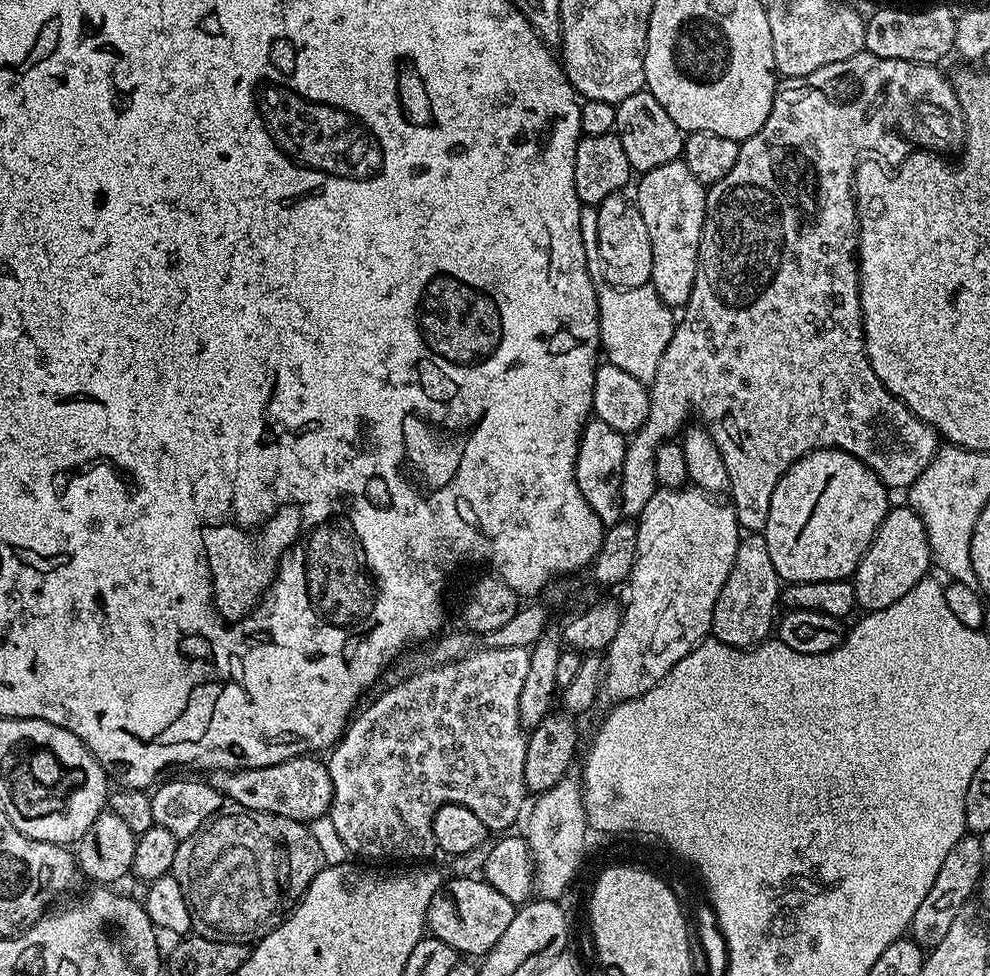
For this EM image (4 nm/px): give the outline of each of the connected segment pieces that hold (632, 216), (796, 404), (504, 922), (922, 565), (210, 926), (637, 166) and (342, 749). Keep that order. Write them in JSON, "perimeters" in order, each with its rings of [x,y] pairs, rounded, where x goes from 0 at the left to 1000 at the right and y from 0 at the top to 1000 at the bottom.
{"perimeters":[[[[620,198],[603,210],[604,219],[604,256],[607,269],[607,284],[611,290],[620,295],[646,295],[658,288],[660,277],[660,253],[657,252],[656,237],[648,219],[637,206],[629,202],[629,198]]],[[[871,52],[863,55],[863,59],[855,59],[851,64],[842,64],[830,68],[826,72],[822,72],[822,76],[814,76],[813,78],[802,78],[793,81],[791,85],[784,91],[784,99],[778,109],[778,121],[774,121],[774,125],[770,125],[770,133],[766,133],[766,137],[762,137],[757,143],[751,144],[745,158],[745,166],[741,166],[741,170],[737,173],[737,178],[733,178],[733,182],[729,182],[725,186],[721,186],[714,194],[715,202],[713,203],[713,219],[711,220],[711,231],[709,232],[709,244],[705,252],[705,277],[701,285],[701,297],[697,301],[695,310],[689,317],[689,323],[686,325],[681,342],[677,346],[677,355],[673,355],[673,363],[669,363],[669,371],[665,371],[665,383],[661,383],[661,391],[657,394],[657,424],[653,428],[653,432],[647,436],[646,442],[641,444],[633,452],[634,460],[632,461],[632,469],[628,473],[628,518],[630,519],[630,529],[634,531],[645,530],[646,525],[653,518],[653,514],[657,514],[657,510],[665,503],[663,494],[663,483],[661,482],[661,473],[663,472],[663,463],[669,456],[682,452],[684,448],[690,444],[693,435],[696,433],[695,425],[700,422],[701,425],[707,426],[706,433],[717,445],[717,449],[721,449],[721,457],[725,457],[725,462],[729,465],[729,473],[733,473],[733,486],[735,487],[735,504],[737,518],[743,524],[743,533],[748,539],[748,542],[756,547],[771,546],[774,539],[774,527],[778,527],[778,506],[782,506],[782,498],[786,498],[786,494],[790,490],[790,486],[794,486],[794,482],[798,482],[798,477],[802,473],[806,473],[806,469],[810,469],[814,465],[818,465],[827,459],[845,459],[855,465],[859,465],[863,469],[867,469],[873,474],[876,480],[881,483],[885,489],[893,496],[894,500],[904,502],[916,502],[921,499],[921,495],[927,490],[927,486],[931,486],[931,482],[935,480],[945,468],[947,462],[947,445],[938,434],[932,434],[911,411],[903,408],[903,404],[899,404],[899,400],[895,400],[895,395],[891,395],[891,391],[887,387],[887,383],[883,383],[883,379],[877,370],[877,364],[873,358],[873,331],[871,330],[871,318],[869,317],[869,277],[867,274],[867,263],[865,261],[865,243],[867,241],[867,226],[865,223],[865,202],[863,200],[863,177],[867,167],[867,161],[876,148],[881,148],[881,142],[884,141],[884,134],[879,133],[883,127],[883,119],[881,123],[881,102],[885,105],[892,103],[895,96],[900,94],[912,96],[919,100],[935,100],[943,103],[944,107],[954,107],[956,109],[964,109],[966,105],[967,91],[962,90],[962,86],[956,79],[949,75],[951,71],[944,66],[924,66],[923,64],[915,64],[914,61],[900,61],[899,59],[887,59],[883,55]]],[[[465,898],[454,906],[452,903],[434,924],[430,951],[435,958],[451,965],[451,969],[459,969],[463,977],[469,978],[470,975],[473,978],[470,981],[485,982],[501,968],[503,961],[507,961],[521,931],[522,927],[517,926],[515,920],[503,916],[503,912],[499,912],[492,902],[476,902],[473,898]]],[[[916,518],[898,519],[895,531],[860,591],[866,624],[878,628],[903,621],[911,609],[923,605],[923,600],[927,600],[927,596],[938,589],[941,581],[937,548],[929,528]]],[[[223,831],[216,839],[209,840],[196,855],[192,855],[187,861],[179,864],[176,887],[172,895],[180,904],[180,908],[184,908],[184,916],[188,920],[194,942],[194,955],[197,958],[216,965],[240,965],[255,969],[260,963],[264,963],[266,959],[276,955],[286,945],[288,939],[307,921],[308,912],[313,908],[315,901],[323,894],[327,885],[327,876],[323,874],[321,863],[315,858],[315,849],[310,843],[283,836],[280,832],[234,831],[238,832]]],[[[654,92],[644,96],[636,96],[636,100],[622,108],[622,130],[620,132],[624,145],[628,145],[628,154],[636,165],[639,177],[649,178],[665,170],[673,170],[673,166],[688,163],[691,158],[692,136],[681,129],[681,121],[669,113],[665,100]]],[[[489,664],[486,667],[486,672],[480,676],[480,671],[474,670],[467,676],[460,676],[457,680],[445,680],[443,682],[434,682],[430,684],[430,689],[424,689],[421,693],[416,693],[413,697],[408,698],[406,701],[400,702],[398,705],[392,706],[390,709],[386,710],[368,731],[365,728],[363,733],[359,735],[353,741],[348,751],[343,755],[342,762],[338,766],[334,767],[333,774],[335,776],[330,776],[329,782],[331,785],[331,792],[333,793],[333,801],[337,805],[337,814],[335,815],[335,826],[333,829],[333,835],[335,841],[337,842],[337,850],[341,850],[341,859],[345,859],[345,863],[351,867],[353,874],[357,878],[369,877],[369,882],[380,883],[376,881],[416,881],[412,883],[428,883],[435,873],[439,874],[441,872],[441,867],[438,862],[436,862],[436,843],[438,842],[438,834],[443,830],[443,828],[448,824],[462,824],[463,826],[471,826],[471,830],[477,831],[479,834],[483,834],[483,838],[493,847],[494,853],[497,855],[509,855],[514,851],[513,848],[521,839],[526,836],[530,831],[529,828],[529,816],[531,817],[531,804],[529,801],[529,794],[531,793],[531,764],[533,763],[533,755],[531,753],[530,747],[525,744],[525,737],[523,736],[523,715],[527,712],[527,703],[531,699],[531,691],[535,686],[535,674],[533,673],[534,665],[531,664]]]]}

